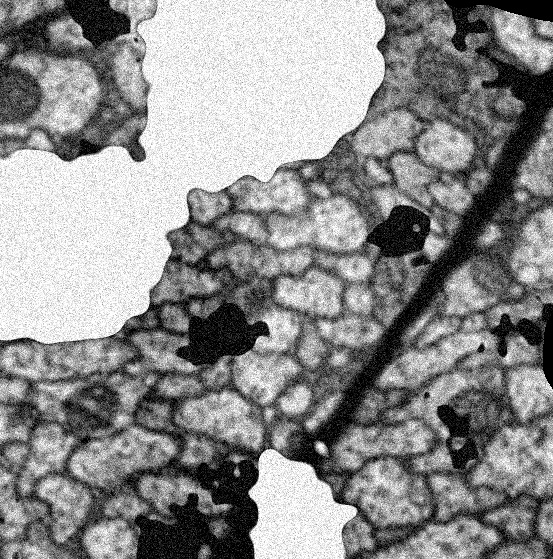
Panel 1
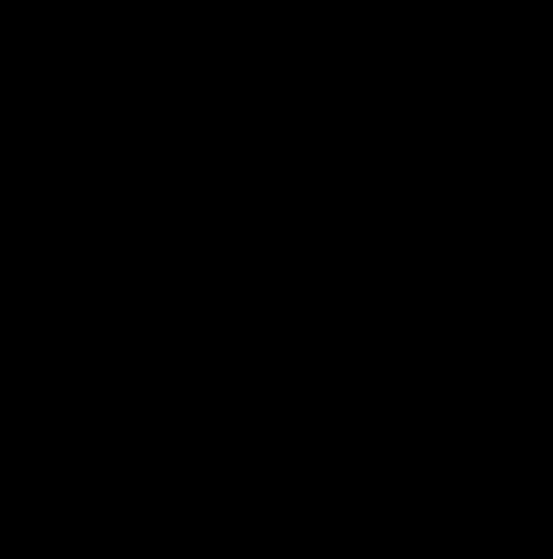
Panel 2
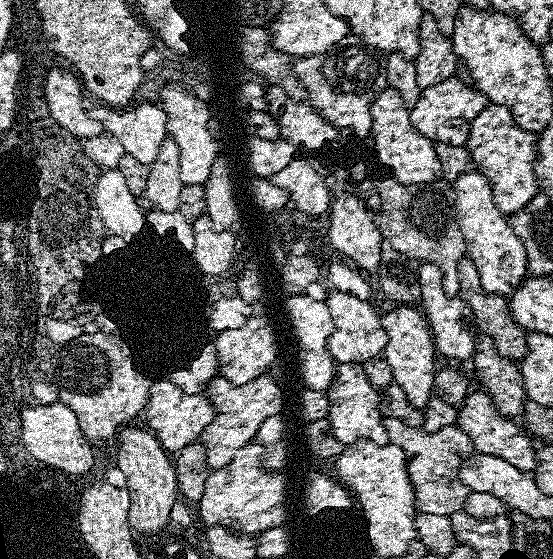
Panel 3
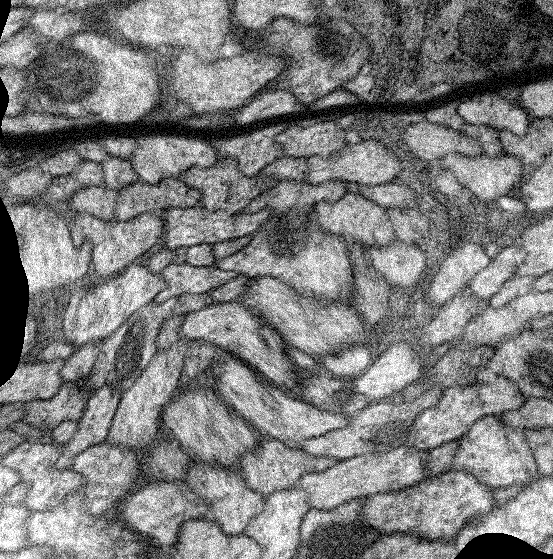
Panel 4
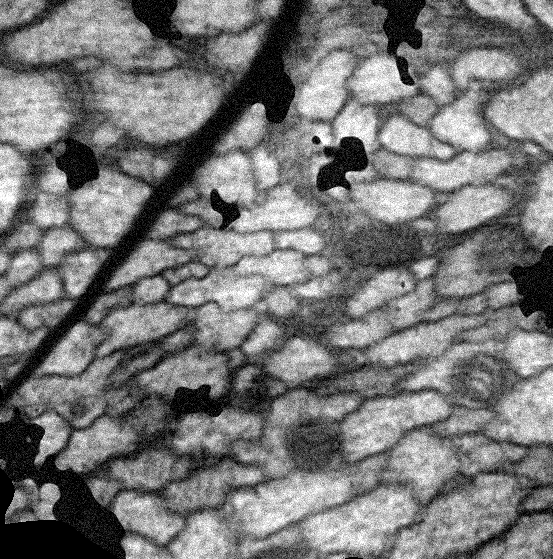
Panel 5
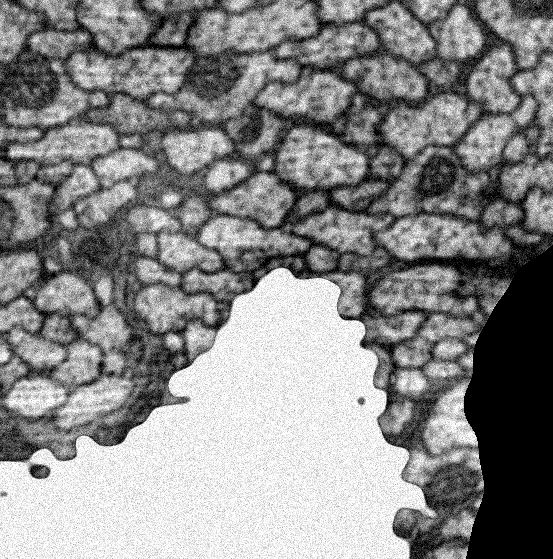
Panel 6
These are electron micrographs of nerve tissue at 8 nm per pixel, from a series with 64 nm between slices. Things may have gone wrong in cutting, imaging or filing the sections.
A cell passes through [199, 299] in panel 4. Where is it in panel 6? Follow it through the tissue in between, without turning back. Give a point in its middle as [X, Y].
[359, 197]

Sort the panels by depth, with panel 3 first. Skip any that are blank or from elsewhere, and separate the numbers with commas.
3, 5, 6, 1, 4

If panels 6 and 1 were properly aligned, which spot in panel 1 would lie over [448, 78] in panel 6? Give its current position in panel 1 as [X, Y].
[106, 502]

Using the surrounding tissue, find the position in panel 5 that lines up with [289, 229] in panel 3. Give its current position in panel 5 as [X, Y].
[317, 310]

